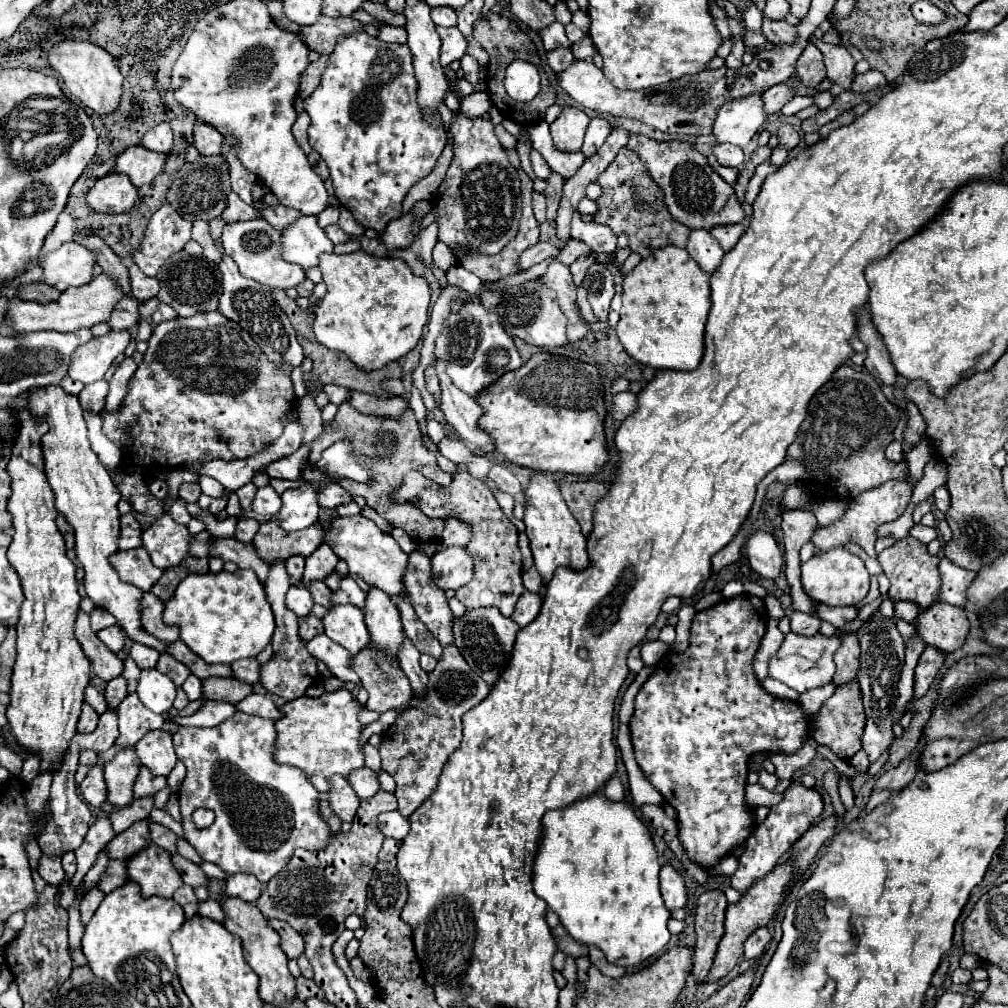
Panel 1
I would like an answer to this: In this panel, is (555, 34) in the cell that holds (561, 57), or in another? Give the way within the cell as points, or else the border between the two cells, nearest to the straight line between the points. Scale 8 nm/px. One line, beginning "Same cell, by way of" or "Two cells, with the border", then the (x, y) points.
Two cells, with the border (547, 51), (556, 50), (558, 47), (567, 47), (568, 49), (571, 49)

